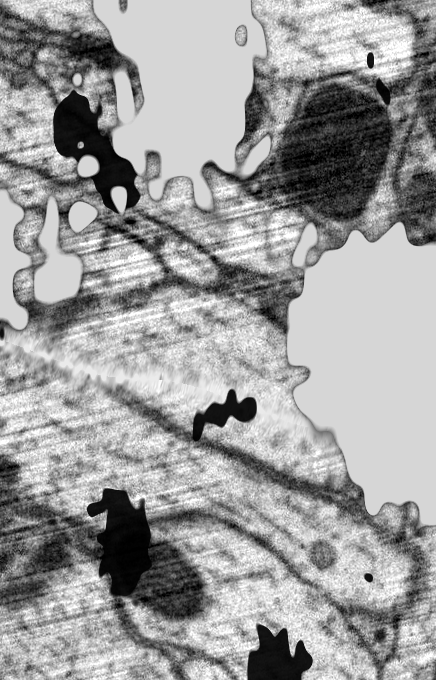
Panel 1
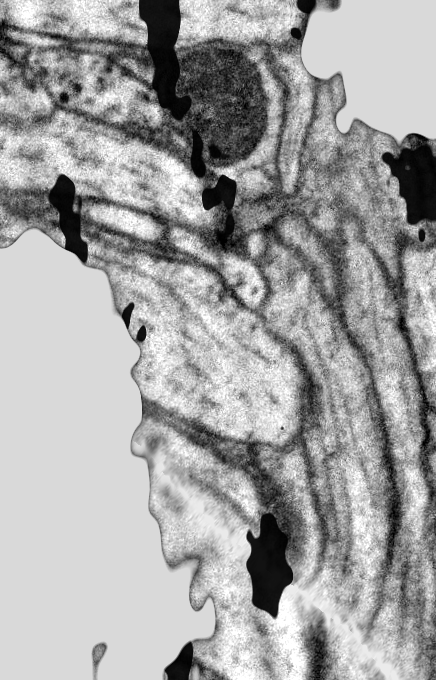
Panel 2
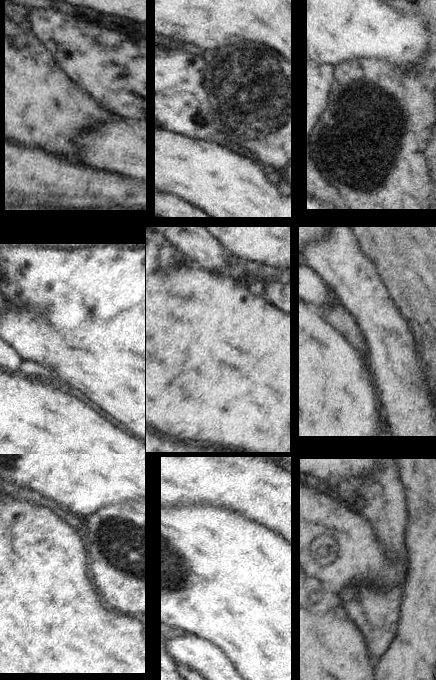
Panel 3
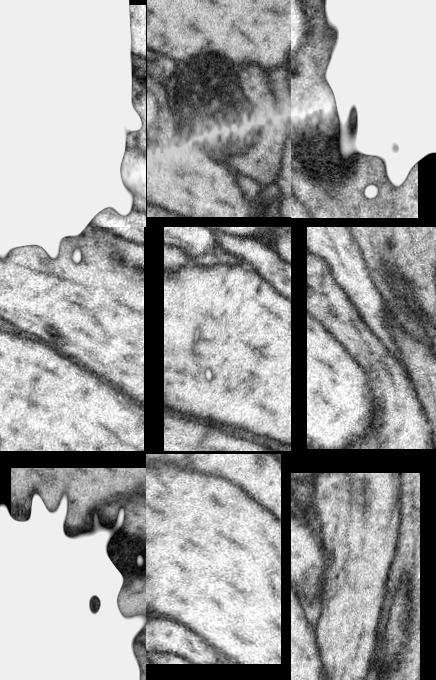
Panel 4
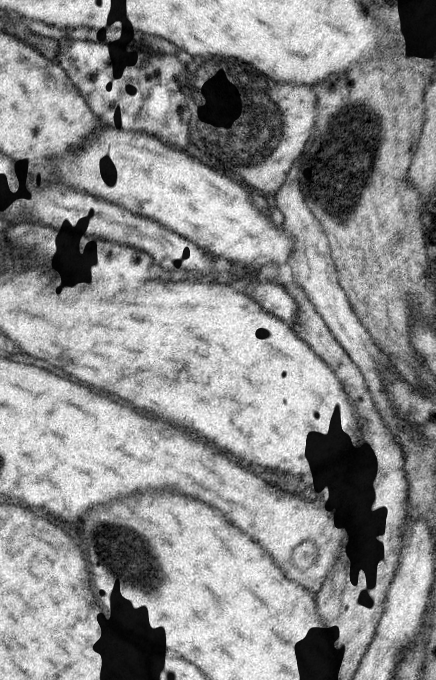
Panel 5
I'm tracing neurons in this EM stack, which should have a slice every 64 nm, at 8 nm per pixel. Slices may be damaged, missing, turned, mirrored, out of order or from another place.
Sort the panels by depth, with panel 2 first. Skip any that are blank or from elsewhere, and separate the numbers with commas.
2, 4, 5, 3, 1

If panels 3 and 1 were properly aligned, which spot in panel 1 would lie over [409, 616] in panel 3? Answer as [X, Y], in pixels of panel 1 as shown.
[405, 629]

